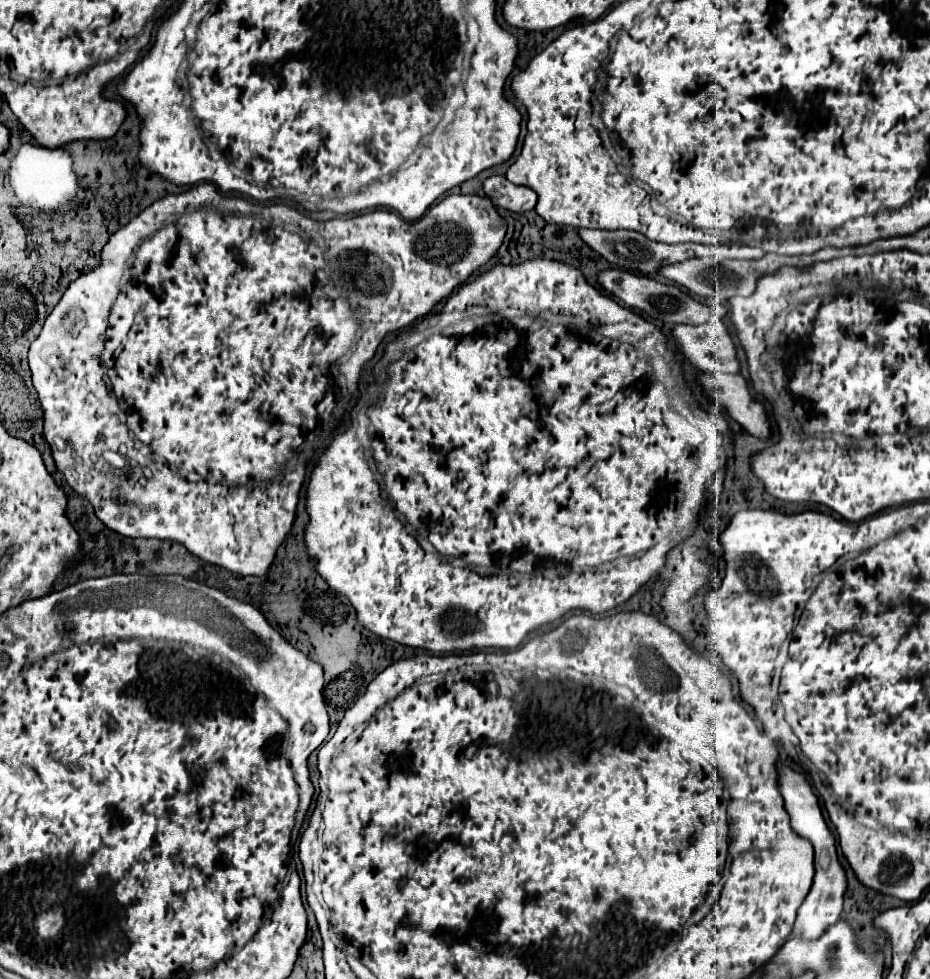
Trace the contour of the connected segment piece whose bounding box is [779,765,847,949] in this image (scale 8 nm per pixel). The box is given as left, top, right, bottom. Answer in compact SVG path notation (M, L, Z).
M779 765L781 769L781 777L779 777L779 787L781 787L781 795L785 799L785 809L791 817L791 827L797 835L809 839L815 847L815 879L813 879L813 887L809 891L809 895L805 897L805 901L801 903L799 911L797 911L797 919L793 925L793 931L789 933L789 937L779 945L779 949L789 941L789 939L805 939L805 941L815 941L819 939L831 925L835 925L841 919L843 913L843 893L847 889L847 877L845 877L845 869L839 865L837 859L837 847L835 847L835 837L829 831L821 807L819 807L819 799L813 793L811 785L807 783L807 779L803 777L803 773L797 773L785 765Z

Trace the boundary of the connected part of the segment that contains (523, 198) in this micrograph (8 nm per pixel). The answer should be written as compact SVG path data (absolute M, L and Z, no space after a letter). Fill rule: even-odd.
M493 175L493 177L485 179L483 189L495 207L503 207L513 213L531 211L531 209L535 209L535 203L537 203L535 191L531 191L529 187L513 185L503 175Z

